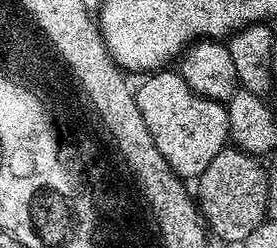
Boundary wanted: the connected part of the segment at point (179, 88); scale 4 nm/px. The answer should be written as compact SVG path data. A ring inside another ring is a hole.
M160 69L148 74L140 87L134 88L137 109L141 109L141 117L145 117L145 125L149 125L149 137L153 137L153 145L161 149L161 157L172 171L184 181L195 181L221 153L229 143L229 117L224 104L216 99L201 97L189 89L189 85L175 69Z

